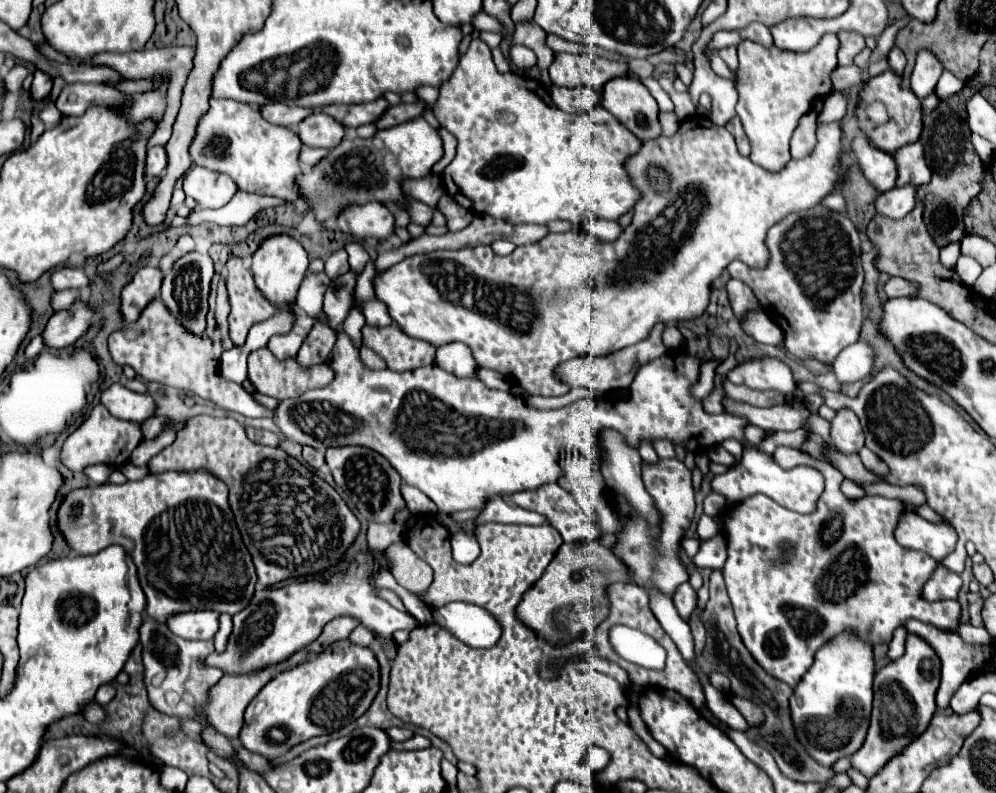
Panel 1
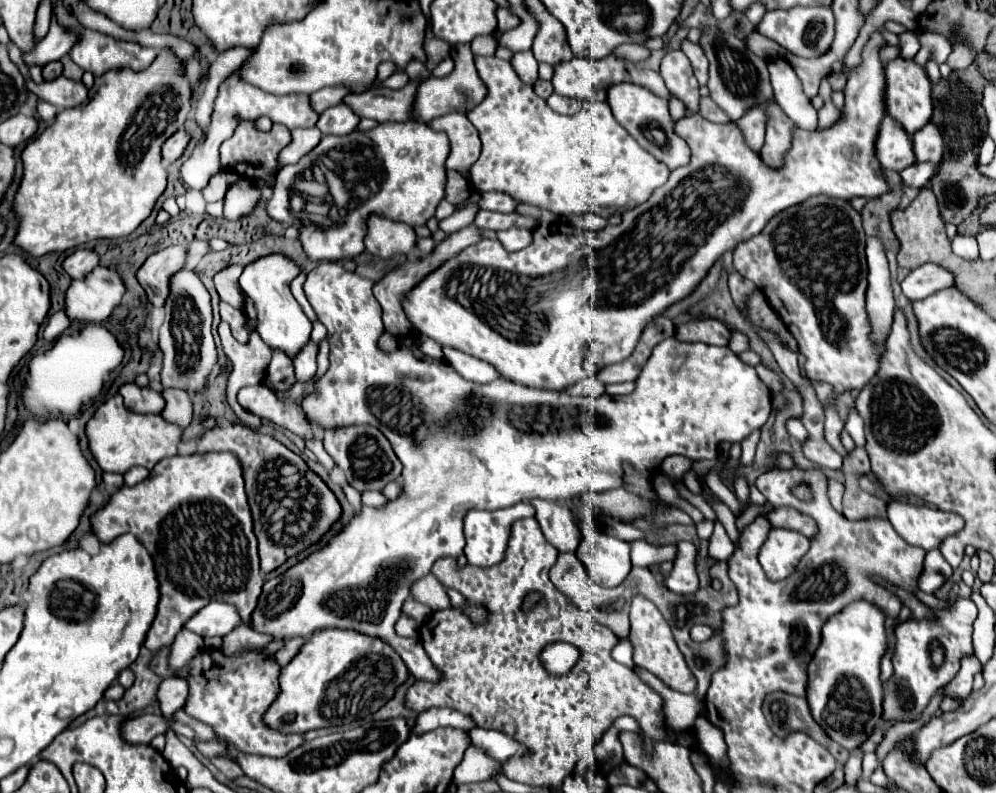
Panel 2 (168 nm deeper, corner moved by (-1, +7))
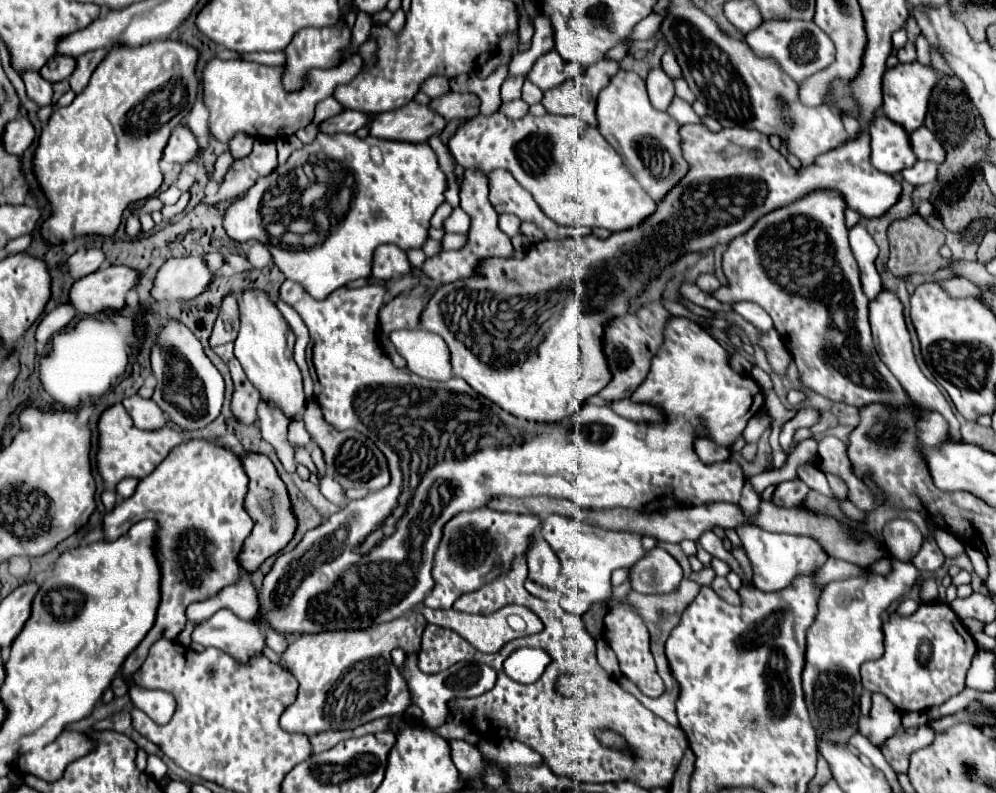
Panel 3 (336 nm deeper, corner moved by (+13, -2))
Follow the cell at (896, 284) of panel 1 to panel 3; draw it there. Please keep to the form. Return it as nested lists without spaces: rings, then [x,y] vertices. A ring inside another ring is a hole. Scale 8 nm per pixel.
[[[954,276],[938,280],[938,286],[942,286],[952,298],[966,298],[966,296],[980,296],[980,288],[974,286],[970,280]]]

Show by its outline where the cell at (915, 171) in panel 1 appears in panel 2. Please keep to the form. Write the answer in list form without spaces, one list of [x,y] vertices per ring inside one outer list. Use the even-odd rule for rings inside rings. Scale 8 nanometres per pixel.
[[[928,123],[920,131],[916,131],[912,139],[914,139],[914,153],[918,161],[940,163],[944,153],[944,139],[940,135],[940,129],[934,123]]]

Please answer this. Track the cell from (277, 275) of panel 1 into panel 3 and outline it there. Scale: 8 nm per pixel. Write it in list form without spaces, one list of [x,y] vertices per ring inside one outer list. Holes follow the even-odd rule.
[[[242,290],[236,302],[240,310],[240,332],[234,342],[234,356],[240,360],[250,382],[260,390],[260,396],[282,408],[288,418],[294,418],[304,408],[302,374],[298,364],[294,362],[296,336],[264,290]]]

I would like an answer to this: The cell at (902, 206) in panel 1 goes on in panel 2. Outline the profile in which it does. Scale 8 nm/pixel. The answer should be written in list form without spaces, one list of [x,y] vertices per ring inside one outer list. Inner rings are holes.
[[[916,163],[916,165],[912,165],[912,167],[908,167],[908,169],[902,171],[902,179],[910,187],[924,187],[934,177],[936,171],[938,171],[938,165]]]

